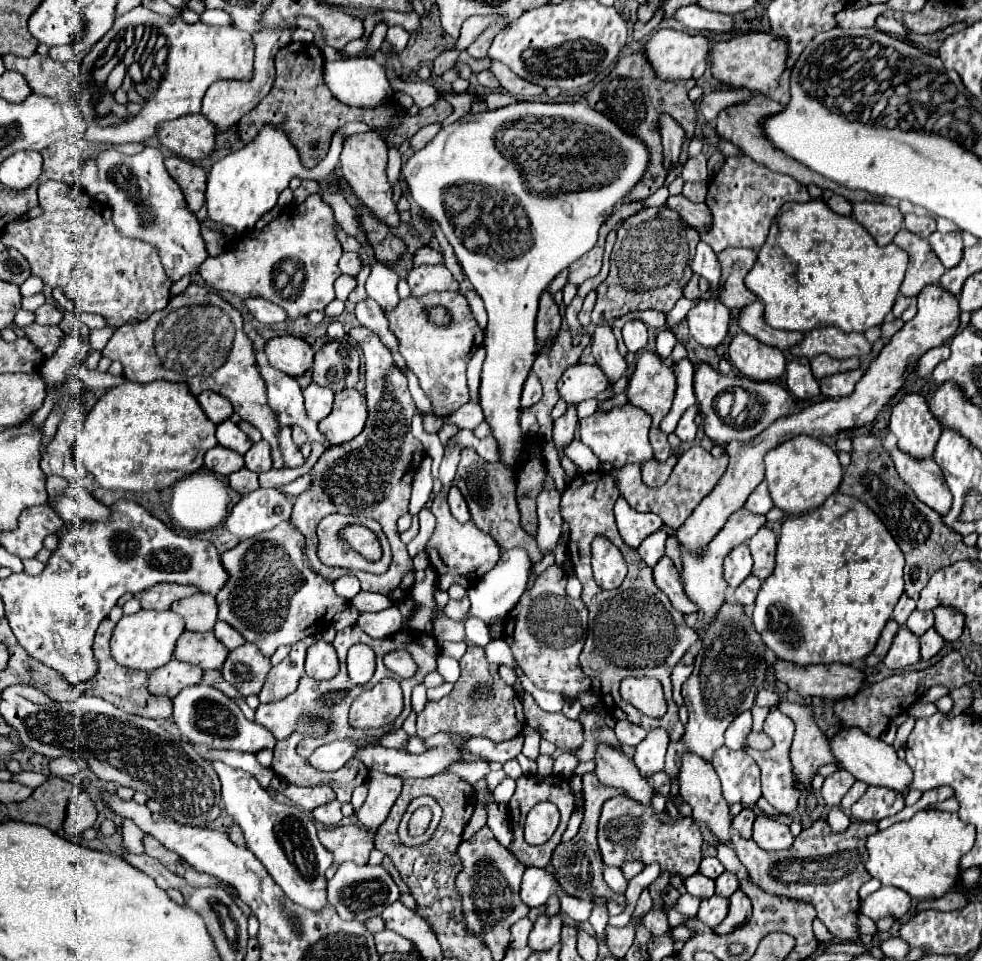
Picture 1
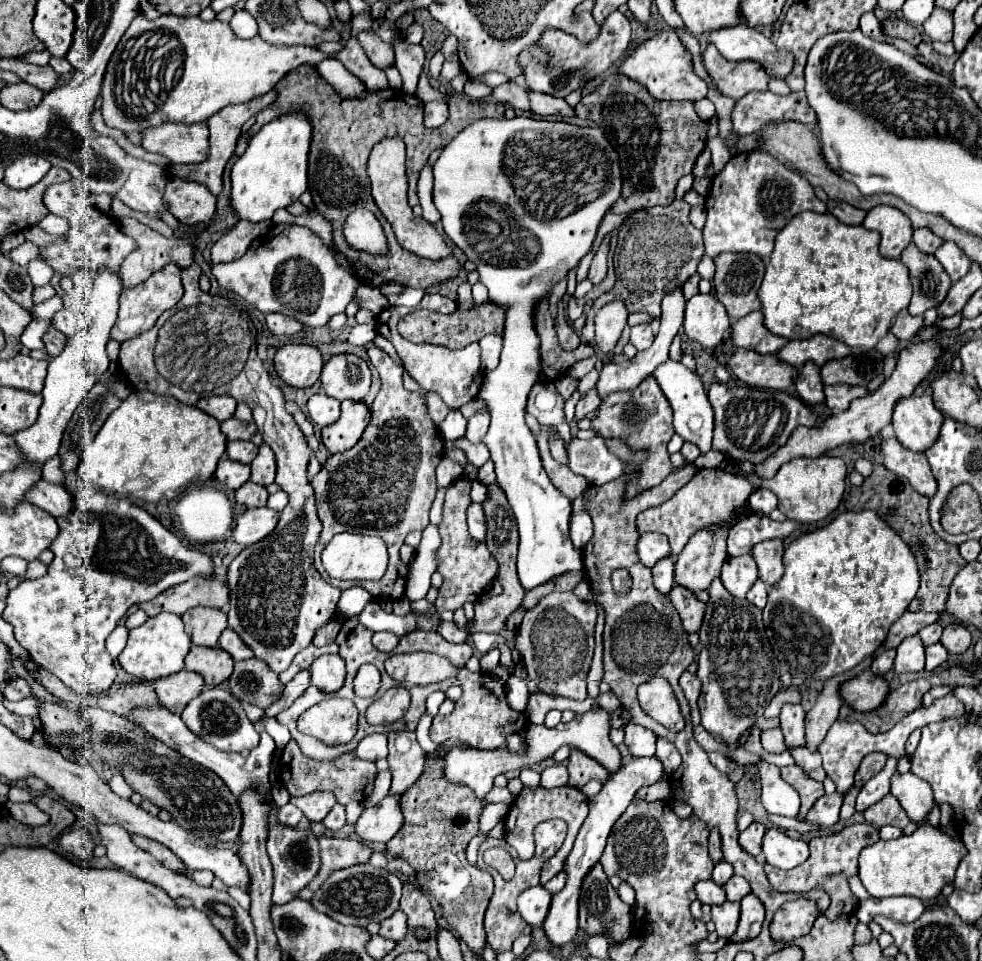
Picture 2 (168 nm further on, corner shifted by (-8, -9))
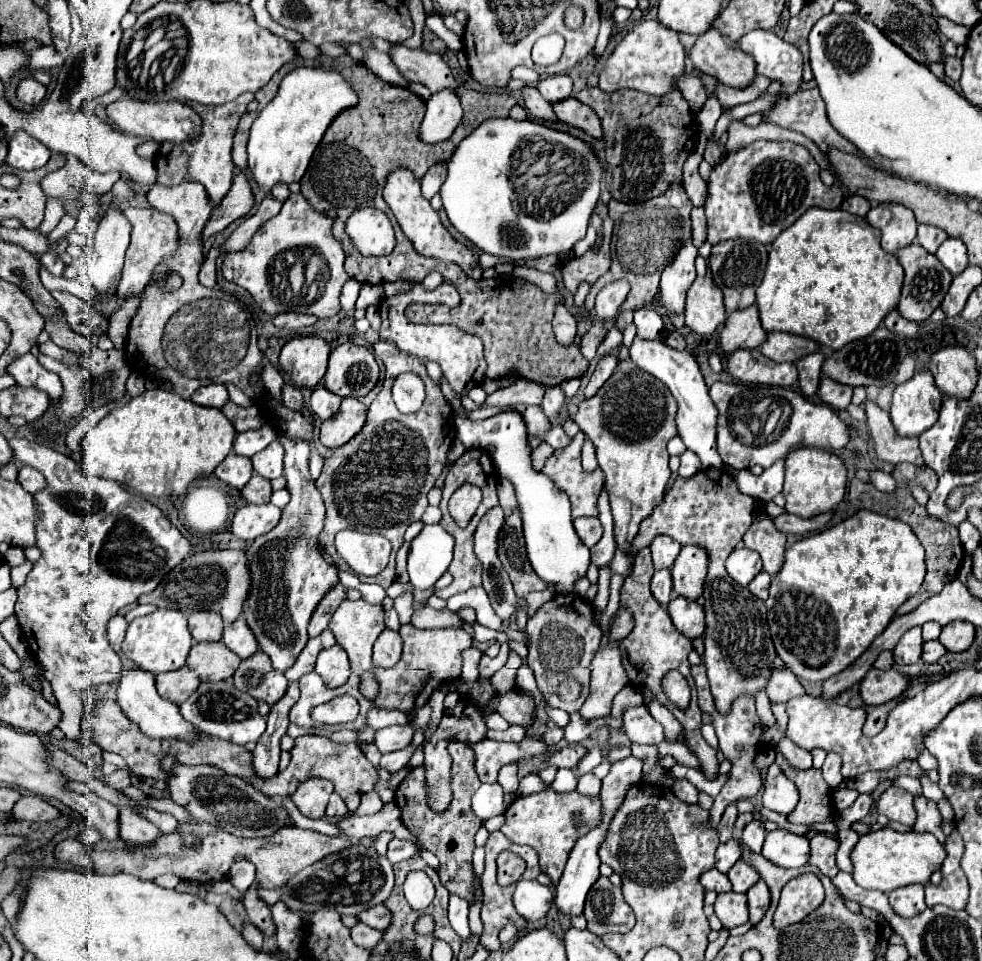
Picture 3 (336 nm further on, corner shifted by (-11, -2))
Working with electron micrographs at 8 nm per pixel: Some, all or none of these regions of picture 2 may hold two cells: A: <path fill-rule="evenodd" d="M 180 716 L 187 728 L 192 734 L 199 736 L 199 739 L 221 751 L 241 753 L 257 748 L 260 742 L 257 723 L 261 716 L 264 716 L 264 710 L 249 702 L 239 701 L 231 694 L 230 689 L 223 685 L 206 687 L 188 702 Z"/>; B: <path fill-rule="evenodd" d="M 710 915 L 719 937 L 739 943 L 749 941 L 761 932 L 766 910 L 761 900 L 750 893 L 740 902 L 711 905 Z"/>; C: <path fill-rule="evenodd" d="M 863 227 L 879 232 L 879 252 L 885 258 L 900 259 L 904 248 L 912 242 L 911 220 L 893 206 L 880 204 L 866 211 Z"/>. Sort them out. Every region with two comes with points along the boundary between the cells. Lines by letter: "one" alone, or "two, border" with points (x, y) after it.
A: two, border (240, 701), (239, 704), (245, 715), (256, 724)
B: two, border (740, 902), (737, 925), (729, 938)
C: one

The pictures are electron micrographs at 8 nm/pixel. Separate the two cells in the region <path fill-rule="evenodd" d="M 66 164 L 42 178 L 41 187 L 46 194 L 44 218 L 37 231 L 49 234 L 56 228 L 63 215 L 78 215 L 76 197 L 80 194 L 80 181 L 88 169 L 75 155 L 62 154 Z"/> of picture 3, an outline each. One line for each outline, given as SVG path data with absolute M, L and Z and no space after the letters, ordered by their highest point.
M62 154L66 164L42 178L41 187L47 198L65 200L65 211L69 215L78 215L76 197L80 194L80 181L86 177L88 169L75 155Z
M47 198L44 210L44 218L37 231L41 234L49 234L56 228L59 221L65 215L65 200L62 198Z

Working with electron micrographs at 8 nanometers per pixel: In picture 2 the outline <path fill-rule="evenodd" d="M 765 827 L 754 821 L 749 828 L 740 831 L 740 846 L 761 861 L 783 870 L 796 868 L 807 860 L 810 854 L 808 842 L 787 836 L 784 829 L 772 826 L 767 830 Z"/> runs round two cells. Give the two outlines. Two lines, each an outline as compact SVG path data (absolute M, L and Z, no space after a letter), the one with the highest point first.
M752 822L749 828L740 831L738 841L745 851L756 858L762 855L762 840L766 831L766 826L761 822Z
M775 826L766 829L762 840L761 861L779 869L790 870L800 866L809 857L808 842L791 838L784 829Z

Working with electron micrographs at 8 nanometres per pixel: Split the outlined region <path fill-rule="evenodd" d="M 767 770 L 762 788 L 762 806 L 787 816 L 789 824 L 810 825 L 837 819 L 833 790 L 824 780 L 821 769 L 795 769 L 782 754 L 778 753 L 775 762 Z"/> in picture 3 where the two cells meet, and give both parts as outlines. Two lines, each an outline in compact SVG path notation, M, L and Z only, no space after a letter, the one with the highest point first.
M779 753L775 762L790 782L793 782L799 793L798 803L787 815L789 824L810 825L837 819L838 812L833 802L833 790L824 780L821 769L795 769Z
M776 762L767 770L762 788L762 806L787 816L798 803L798 790Z

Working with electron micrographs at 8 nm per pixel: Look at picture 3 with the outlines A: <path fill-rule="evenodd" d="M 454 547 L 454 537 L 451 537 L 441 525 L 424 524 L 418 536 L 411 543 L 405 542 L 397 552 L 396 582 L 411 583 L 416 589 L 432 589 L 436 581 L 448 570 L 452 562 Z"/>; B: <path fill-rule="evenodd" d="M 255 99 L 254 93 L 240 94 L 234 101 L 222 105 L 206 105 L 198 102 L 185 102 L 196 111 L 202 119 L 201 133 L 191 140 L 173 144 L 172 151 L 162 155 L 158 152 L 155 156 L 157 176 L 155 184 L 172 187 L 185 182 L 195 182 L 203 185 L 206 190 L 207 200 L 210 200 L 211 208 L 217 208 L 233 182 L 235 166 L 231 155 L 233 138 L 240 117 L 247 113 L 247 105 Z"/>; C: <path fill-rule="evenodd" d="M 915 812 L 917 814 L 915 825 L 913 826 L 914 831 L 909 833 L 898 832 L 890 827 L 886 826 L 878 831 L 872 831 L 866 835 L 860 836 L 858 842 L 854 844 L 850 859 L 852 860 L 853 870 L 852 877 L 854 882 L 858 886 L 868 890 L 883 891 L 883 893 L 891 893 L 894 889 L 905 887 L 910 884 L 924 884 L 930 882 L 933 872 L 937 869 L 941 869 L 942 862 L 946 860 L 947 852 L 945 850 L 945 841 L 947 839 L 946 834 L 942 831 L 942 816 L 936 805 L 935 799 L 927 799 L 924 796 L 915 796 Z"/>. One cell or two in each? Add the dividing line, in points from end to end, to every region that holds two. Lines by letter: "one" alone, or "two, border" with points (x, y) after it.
A: two, border (409, 543), (406, 556), (406, 572), (409, 582)
B: one
C: two, border (914, 831), (930, 832), (944, 846)

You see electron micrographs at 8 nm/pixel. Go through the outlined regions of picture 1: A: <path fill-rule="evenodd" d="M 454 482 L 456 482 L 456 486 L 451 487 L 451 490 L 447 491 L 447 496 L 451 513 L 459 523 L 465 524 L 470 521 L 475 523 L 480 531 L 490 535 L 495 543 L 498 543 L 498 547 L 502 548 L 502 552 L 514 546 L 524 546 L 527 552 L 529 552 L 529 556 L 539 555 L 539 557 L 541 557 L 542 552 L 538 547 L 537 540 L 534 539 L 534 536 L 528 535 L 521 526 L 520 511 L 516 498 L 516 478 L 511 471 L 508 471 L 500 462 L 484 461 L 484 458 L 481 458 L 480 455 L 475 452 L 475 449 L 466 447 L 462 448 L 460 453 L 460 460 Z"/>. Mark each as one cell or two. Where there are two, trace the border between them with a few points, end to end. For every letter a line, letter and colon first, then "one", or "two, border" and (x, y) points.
A: two, border (456, 485), (468, 507), (471, 520)

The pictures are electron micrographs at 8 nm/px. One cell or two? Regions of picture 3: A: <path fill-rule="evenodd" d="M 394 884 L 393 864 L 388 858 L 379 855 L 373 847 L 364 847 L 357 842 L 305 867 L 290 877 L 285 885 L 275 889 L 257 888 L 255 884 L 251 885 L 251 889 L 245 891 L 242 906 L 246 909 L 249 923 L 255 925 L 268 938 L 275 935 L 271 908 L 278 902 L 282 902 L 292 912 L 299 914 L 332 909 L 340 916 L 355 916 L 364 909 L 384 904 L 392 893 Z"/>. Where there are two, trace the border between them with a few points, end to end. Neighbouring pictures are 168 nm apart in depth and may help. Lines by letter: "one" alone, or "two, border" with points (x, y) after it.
A: two, border (257, 888), (254, 891), (256, 895), (270, 908)

